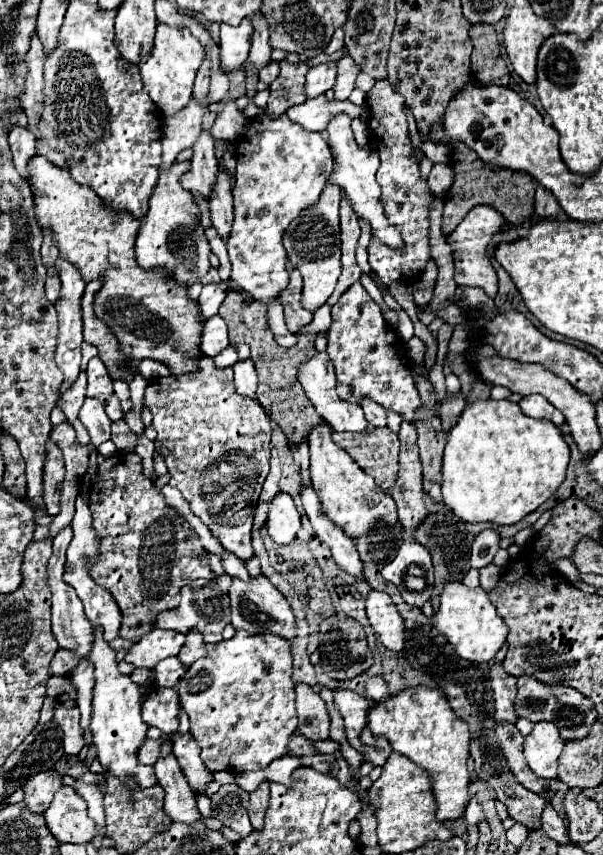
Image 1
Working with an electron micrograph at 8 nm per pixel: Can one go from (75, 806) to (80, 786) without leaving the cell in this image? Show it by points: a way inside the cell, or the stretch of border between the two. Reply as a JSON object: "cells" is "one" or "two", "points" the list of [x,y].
{"cells":"two","points":[[73,787],[73,789],[87,802],[88,816],[95,822],[96,833],[94,837]]}

